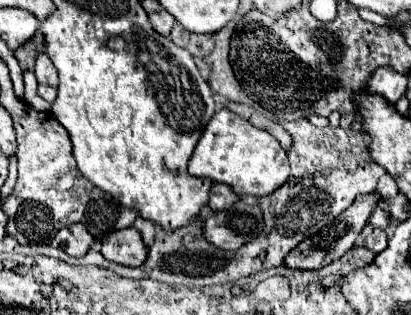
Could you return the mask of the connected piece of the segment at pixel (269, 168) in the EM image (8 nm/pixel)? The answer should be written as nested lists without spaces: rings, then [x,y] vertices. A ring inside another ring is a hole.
[[[223,108],[215,112],[207,124],[193,156],[189,160],[191,176],[205,176],[213,182],[221,182],[233,188],[235,194],[249,194],[255,198],[269,196],[281,188],[289,178],[289,160],[279,142],[265,130],[257,130],[251,122]]]

